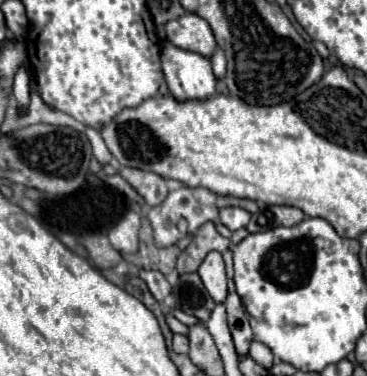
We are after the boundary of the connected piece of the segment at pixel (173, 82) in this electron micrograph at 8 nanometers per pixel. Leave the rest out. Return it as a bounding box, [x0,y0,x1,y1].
[161,43,217,101]

